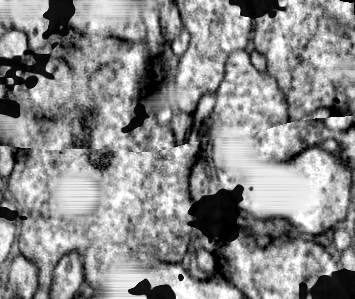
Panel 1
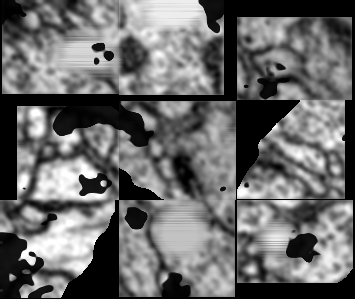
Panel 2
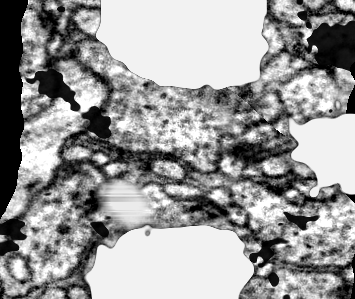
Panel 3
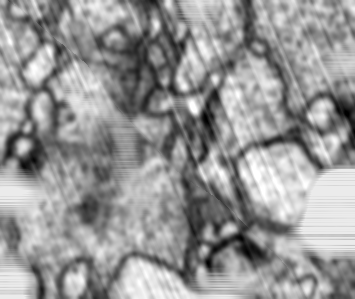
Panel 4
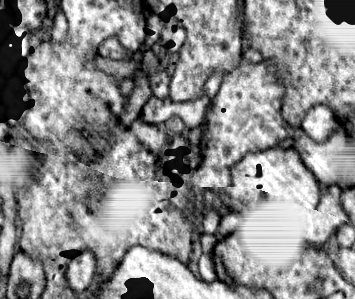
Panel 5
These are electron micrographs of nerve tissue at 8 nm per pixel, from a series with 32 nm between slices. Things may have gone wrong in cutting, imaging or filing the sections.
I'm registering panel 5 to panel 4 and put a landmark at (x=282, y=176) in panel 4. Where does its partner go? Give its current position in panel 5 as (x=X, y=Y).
(x=278, y=185)

